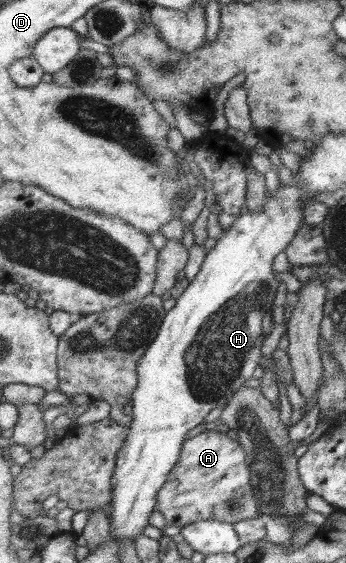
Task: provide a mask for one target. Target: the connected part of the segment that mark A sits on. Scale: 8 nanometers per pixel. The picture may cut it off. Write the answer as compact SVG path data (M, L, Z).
M205 431L191 440L185 440L178 464L169 473L170 476L159 492L155 506L163 514L165 526L175 525L181 528L199 520L218 520L235 524L239 520L261 516L259 504L253 497L245 452L239 442L233 441L225 433Z

